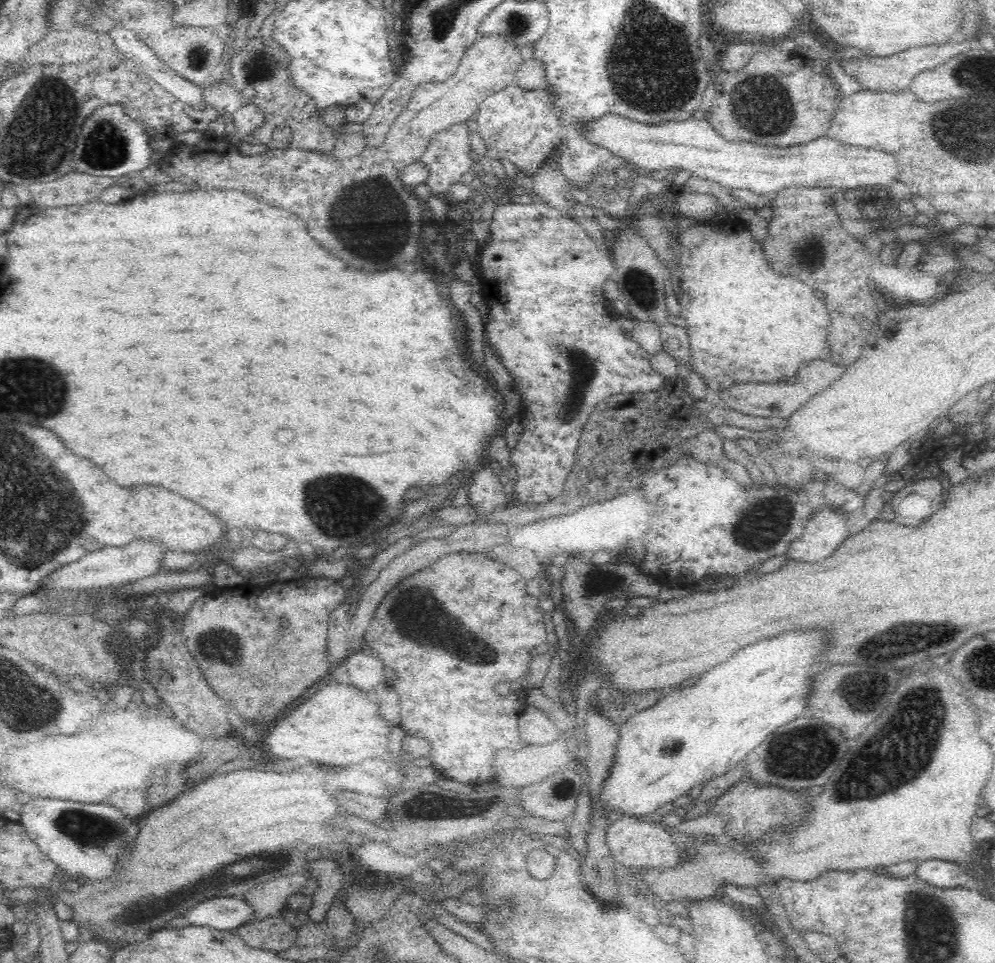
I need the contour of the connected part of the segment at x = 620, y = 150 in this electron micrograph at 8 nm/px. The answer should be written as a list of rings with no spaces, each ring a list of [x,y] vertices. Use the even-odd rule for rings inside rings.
[[[606,114],[600,120],[592,120],[592,124],[582,122],[582,133],[595,145],[606,147],[610,153],[616,154],[627,165],[641,172],[653,172],[655,170],[668,169],[688,170],[694,177],[704,179],[710,183],[718,183],[722,187],[732,187],[752,191],[758,196],[777,193],[786,186],[834,186],[834,189],[847,190],[848,188],[860,188],[862,186],[890,186],[898,178],[898,162],[892,154],[884,150],[872,150],[872,148],[858,148],[850,144],[840,144],[834,140],[818,138],[814,142],[804,142],[802,146],[791,145],[790,148],[774,148],[774,146],[760,146],[755,142],[728,142],[724,140],[712,128],[708,117],[701,115],[688,120],[670,121],[658,126],[636,122],[617,114]]]

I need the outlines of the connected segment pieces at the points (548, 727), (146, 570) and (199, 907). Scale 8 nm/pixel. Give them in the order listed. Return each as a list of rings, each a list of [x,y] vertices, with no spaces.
[[[528,706],[520,716],[520,734],[530,744],[550,744],[562,734],[558,730],[556,724],[534,706]]]
[[[134,540],[126,546],[108,546],[96,552],[90,552],[88,556],[84,556],[82,560],[68,564],[60,570],[56,570],[50,578],[46,578],[44,582],[50,586],[58,586],[64,590],[80,590],[80,588],[109,588],[116,584],[128,584],[140,578],[148,578],[154,576],[162,570],[162,558],[166,554],[166,548],[162,546],[162,542],[152,542],[152,540]]]
[[[208,898],[190,908],[186,918],[192,926],[210,926],[212,929],[234,932],[232,928],[237,929],[256,920],[251,905],[238,898]]]

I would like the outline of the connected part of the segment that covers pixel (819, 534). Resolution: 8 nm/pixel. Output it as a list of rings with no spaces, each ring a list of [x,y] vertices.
[[[825,507],[816,511],[816,516],[810,520],[802,538],[790,544],[786,556],[792,560],[822,562],[830,558],[848,536],[850,532],[844,513]]]

